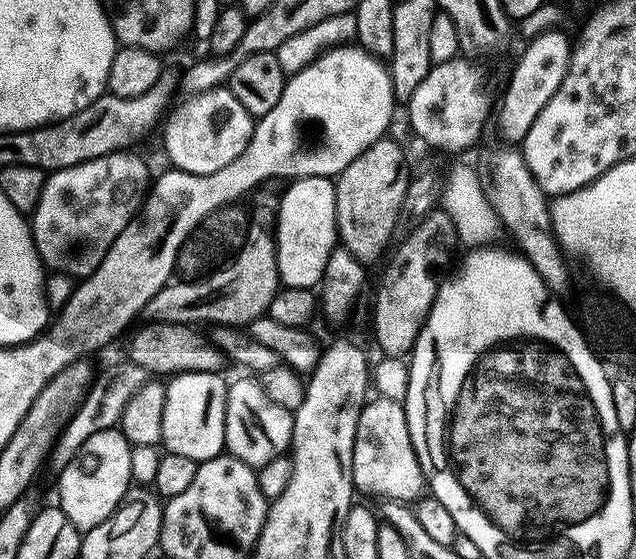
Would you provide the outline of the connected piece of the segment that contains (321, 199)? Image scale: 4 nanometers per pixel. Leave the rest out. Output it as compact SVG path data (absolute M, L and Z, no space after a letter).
M298 178L278 202L274 237L279 281L303 290L321 285L332 251L337 249L336 187L332 178Z

